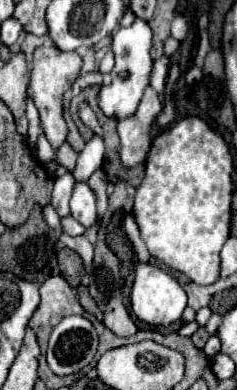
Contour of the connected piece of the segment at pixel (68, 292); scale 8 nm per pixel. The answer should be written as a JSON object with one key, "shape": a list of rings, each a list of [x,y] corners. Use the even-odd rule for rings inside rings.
{"shape":[[[49,276],[41,284],[39,292],[41,292],[41,304],[35,310],[35,316],[31,316],[29,328],[37,334],[37,340],[41,346],[41,360],[45,360],[47,336],[59,324],[59,320],[71,314],[87,316],[87,312],[81,308],[71,286],[61,276]]]}

